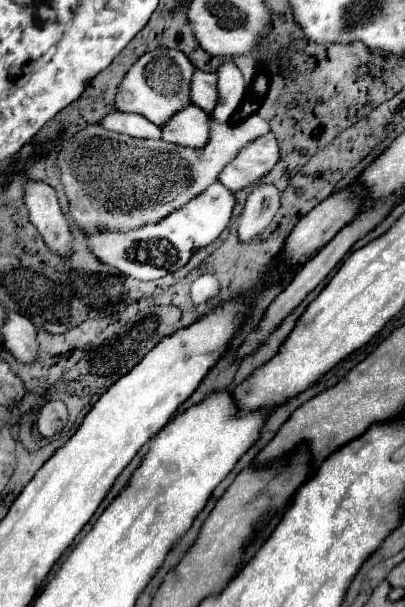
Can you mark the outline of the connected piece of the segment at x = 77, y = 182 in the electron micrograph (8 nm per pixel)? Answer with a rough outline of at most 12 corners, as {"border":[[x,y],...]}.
{"border":[[212,121],[204,149],[90,125],[58,167],[88,231],[162,221],[270,133]]}

